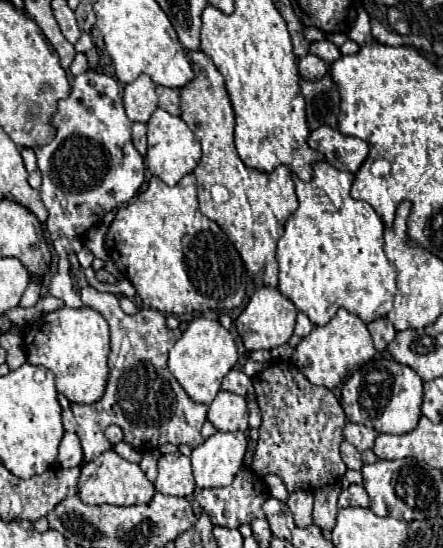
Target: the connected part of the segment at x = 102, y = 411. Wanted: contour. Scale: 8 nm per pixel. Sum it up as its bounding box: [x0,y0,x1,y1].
[63,285,207,463]

